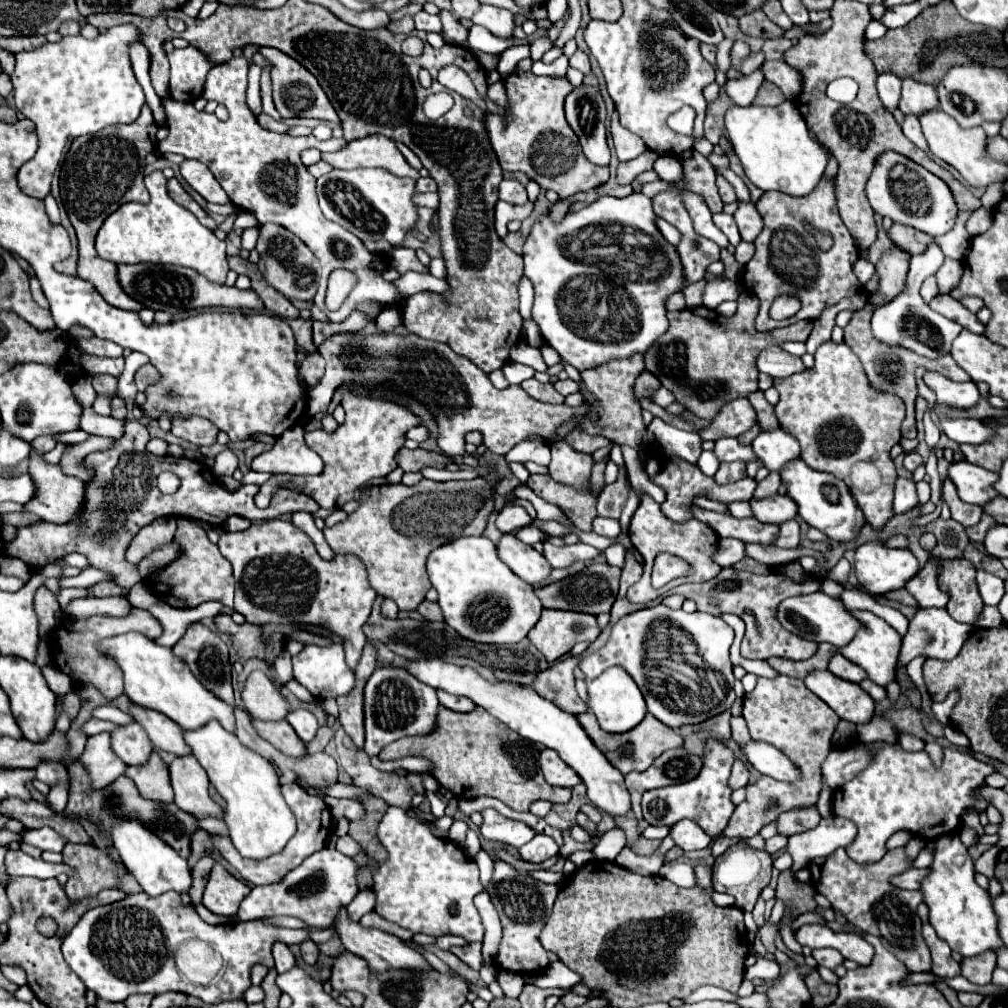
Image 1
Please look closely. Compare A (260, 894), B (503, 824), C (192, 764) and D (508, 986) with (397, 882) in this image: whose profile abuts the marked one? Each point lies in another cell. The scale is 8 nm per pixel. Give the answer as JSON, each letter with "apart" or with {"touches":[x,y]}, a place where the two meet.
{"A":{"touches":[355,862]},"B":"apart","C":"apart","D":"apart"}

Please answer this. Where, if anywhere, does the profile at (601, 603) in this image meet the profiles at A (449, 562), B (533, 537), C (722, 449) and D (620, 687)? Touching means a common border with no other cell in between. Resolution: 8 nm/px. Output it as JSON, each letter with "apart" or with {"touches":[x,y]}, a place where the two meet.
{"A":{"touches":[537,597]},"B":"apart","C":"apart","D":"apart"}

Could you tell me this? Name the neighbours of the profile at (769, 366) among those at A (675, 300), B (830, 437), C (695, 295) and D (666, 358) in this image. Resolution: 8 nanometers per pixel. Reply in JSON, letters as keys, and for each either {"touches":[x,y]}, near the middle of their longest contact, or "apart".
{"A":"apart","B":{"touches":[790,375]},"C":"apart","D":{"touches":[759,354]}}

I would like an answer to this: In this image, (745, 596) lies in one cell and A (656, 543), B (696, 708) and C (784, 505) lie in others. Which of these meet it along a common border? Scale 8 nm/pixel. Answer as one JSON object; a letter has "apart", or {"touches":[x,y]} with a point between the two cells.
{"A":{"touches":[698,582]},"B":{"touches":[708,612]},"C":"apart"}

